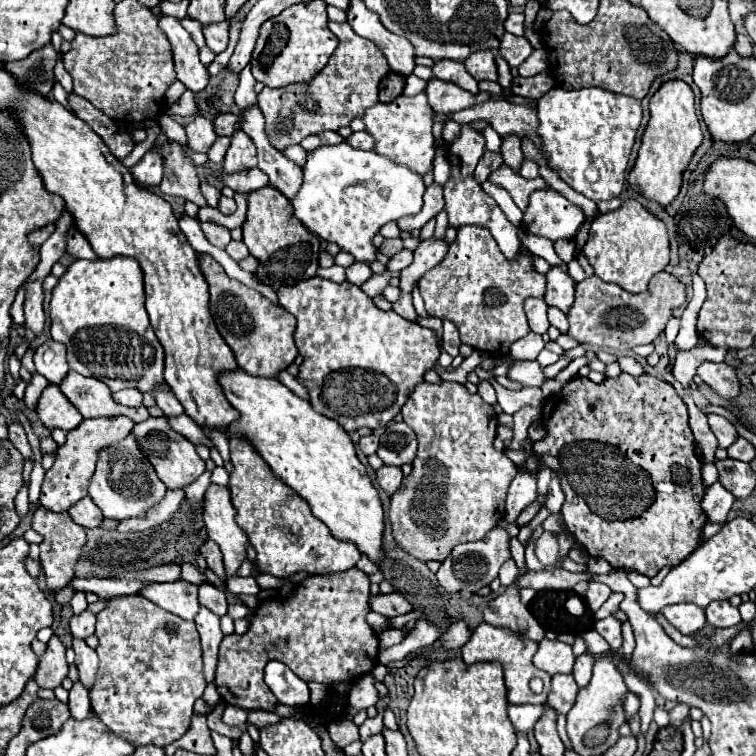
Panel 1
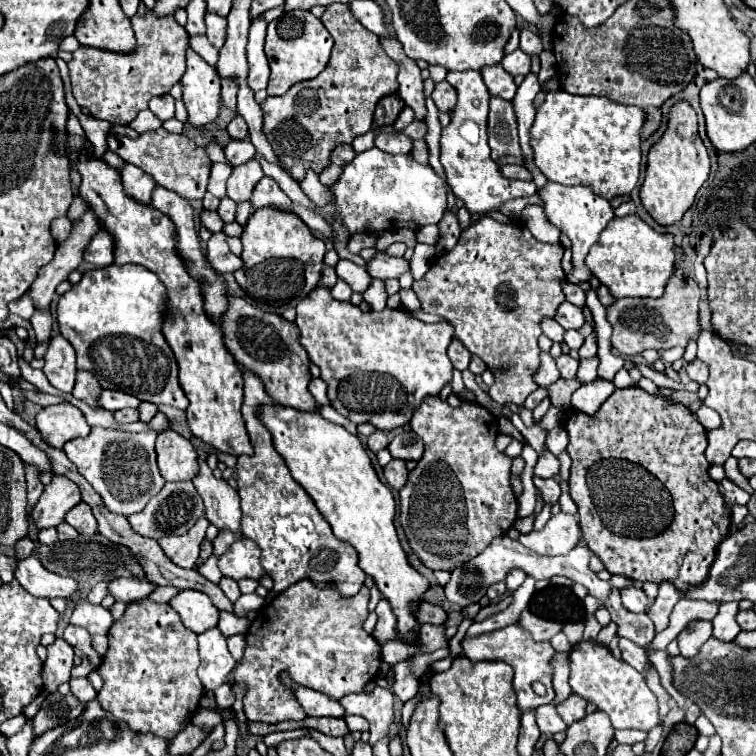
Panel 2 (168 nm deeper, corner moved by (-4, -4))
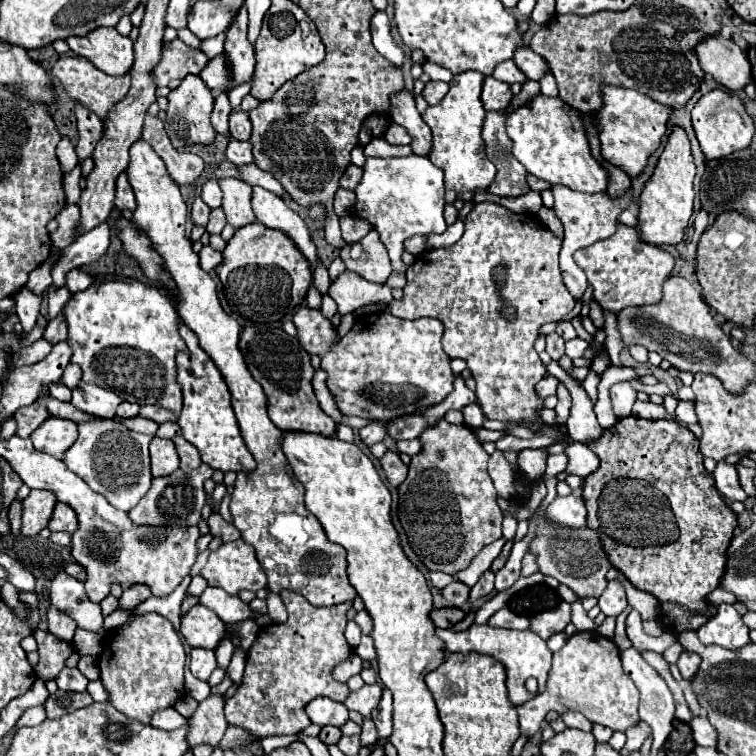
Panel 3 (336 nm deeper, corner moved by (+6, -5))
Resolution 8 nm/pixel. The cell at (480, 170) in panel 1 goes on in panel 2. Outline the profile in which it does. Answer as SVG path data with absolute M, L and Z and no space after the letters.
M504 165L504 167L502 167L502 173L504 173L508 179L524 179L524 181L532 179L532 173L530 173L526 167L522 167L522 165Z

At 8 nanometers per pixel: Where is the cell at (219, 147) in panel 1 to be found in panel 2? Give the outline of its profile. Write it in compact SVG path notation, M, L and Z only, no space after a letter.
M234 139L224 149L224 153L226 153L226 157L228 157L228 161L232 165L240 165L240 163L250 161L254 157L254 151L256 149L254 149L254 145L250 141L234 141Z

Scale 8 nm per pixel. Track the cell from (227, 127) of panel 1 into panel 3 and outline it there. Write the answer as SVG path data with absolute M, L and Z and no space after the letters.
M234 110L230 114L230 138L234 138L234 140L248 140L250 132L252 132L252 126L250 126L248 112Z

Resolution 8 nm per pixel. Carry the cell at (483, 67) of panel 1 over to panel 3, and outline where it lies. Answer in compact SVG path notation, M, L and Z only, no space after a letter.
M492 76L484 78L482 84L482 104L486 110L504 110L512 100L512 90L508 84L498 82Z

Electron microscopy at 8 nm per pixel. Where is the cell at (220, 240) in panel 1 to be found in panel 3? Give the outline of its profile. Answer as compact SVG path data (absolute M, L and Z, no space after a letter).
M204 246L198 256L200 256L200 266L202 266L202 270L206 270L206 272L212 272L212 270L222 262L222 252L214 250L212 246Z

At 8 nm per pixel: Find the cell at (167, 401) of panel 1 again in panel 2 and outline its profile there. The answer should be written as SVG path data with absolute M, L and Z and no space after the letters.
M108 265L104 269L92 269L82 275L82 281L76 283L68 293L60 297L58 303L58 323L60 333L68 337L76 351L76 367L94 373L102 389L126 391L140 401L150 401L156 405L172 405L178 409L188 407L188 399L178 383L178 363L176 357L162 335L164 313L168 305L168 295L162 281L140 269L140 265Z

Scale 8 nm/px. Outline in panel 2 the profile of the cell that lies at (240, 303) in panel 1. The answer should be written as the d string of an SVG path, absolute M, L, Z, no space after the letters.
M228 297L230 309L222 317L222 329L224 329L224 345L234 355L236 361L240 361L246 369L254 371L262 377L268 395L284 407L292 407L298 411L318 411L316 399L308 391L308 383L312 379L310 375L310 357L306 349L300 345L300 333L298 327L280 315L266 313L258 309L256 305L250 305L242 297Z

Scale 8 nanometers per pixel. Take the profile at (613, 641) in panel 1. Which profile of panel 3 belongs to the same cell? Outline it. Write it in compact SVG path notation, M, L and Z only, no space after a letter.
M634 646L622 650L620 660L624 672L628 674L628 678L632 678L632 682L640 690L640 720L650 724L654 730L652 752L656 754L656 750L662 748L664 740L672 730L672 720L674 720L672 692L668 690L660 674L642 660L640 652Z

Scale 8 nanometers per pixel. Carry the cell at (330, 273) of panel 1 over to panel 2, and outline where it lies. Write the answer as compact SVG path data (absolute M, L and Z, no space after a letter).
M338 279L338 285L332 289L332 297L338 301L350 301L350 295L352 295L352 289L342 279Z

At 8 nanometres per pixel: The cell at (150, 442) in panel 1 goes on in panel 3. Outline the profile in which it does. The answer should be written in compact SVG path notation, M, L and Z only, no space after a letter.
M152 438L150 442L150 458L152 458L152 476L160 478L160 476L168 476L174 470L178 470L178 454L176 454L176 446L172 440L164 440L164 438Z

